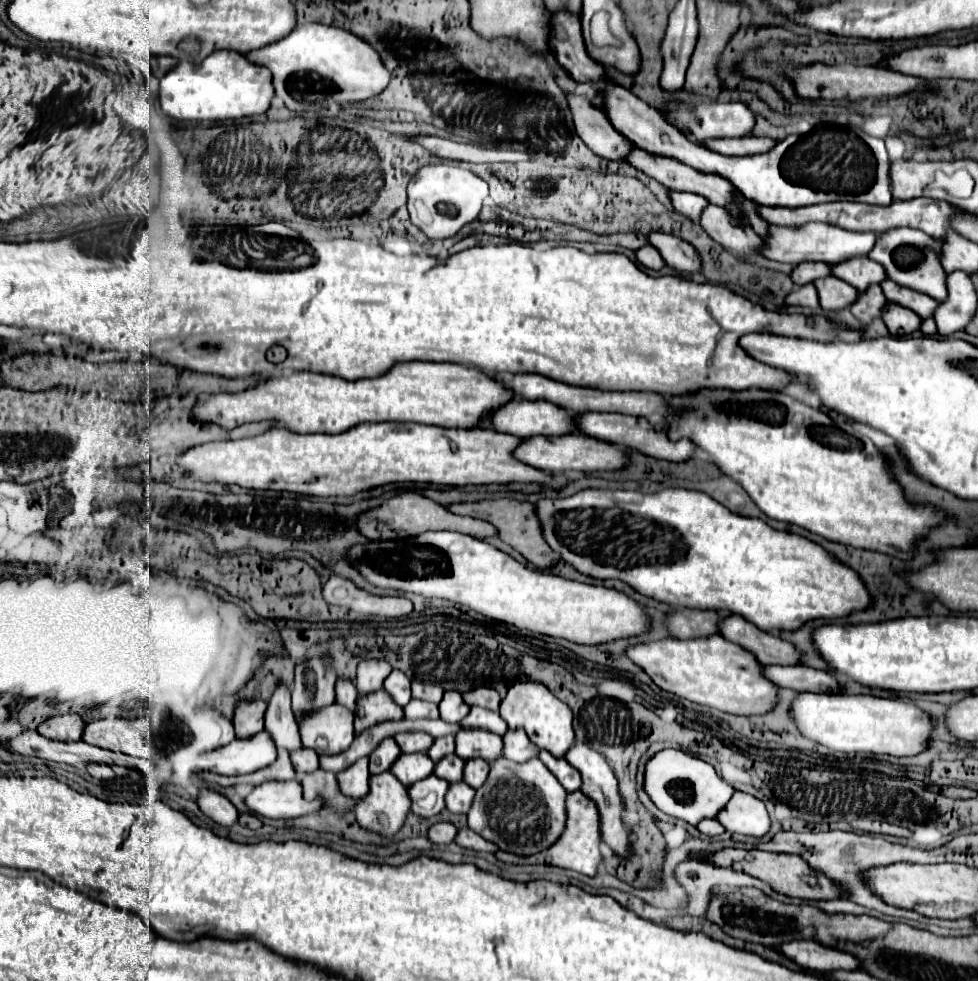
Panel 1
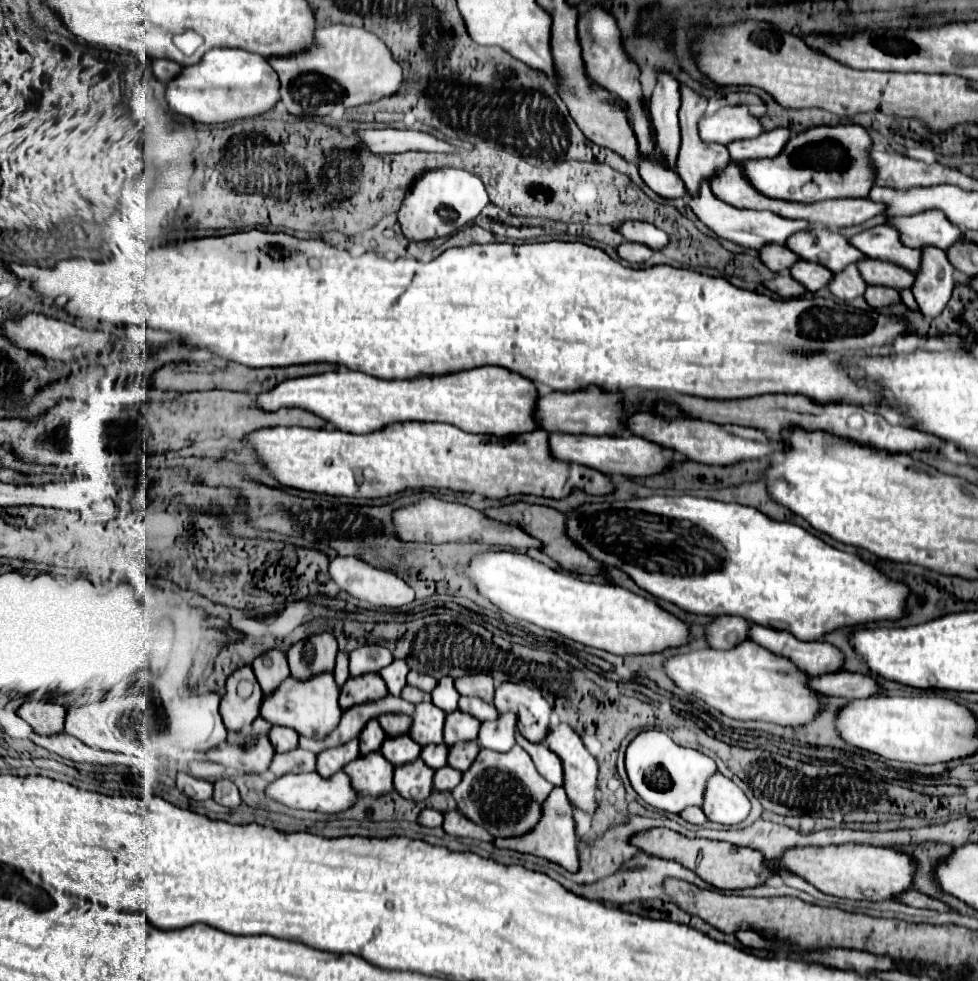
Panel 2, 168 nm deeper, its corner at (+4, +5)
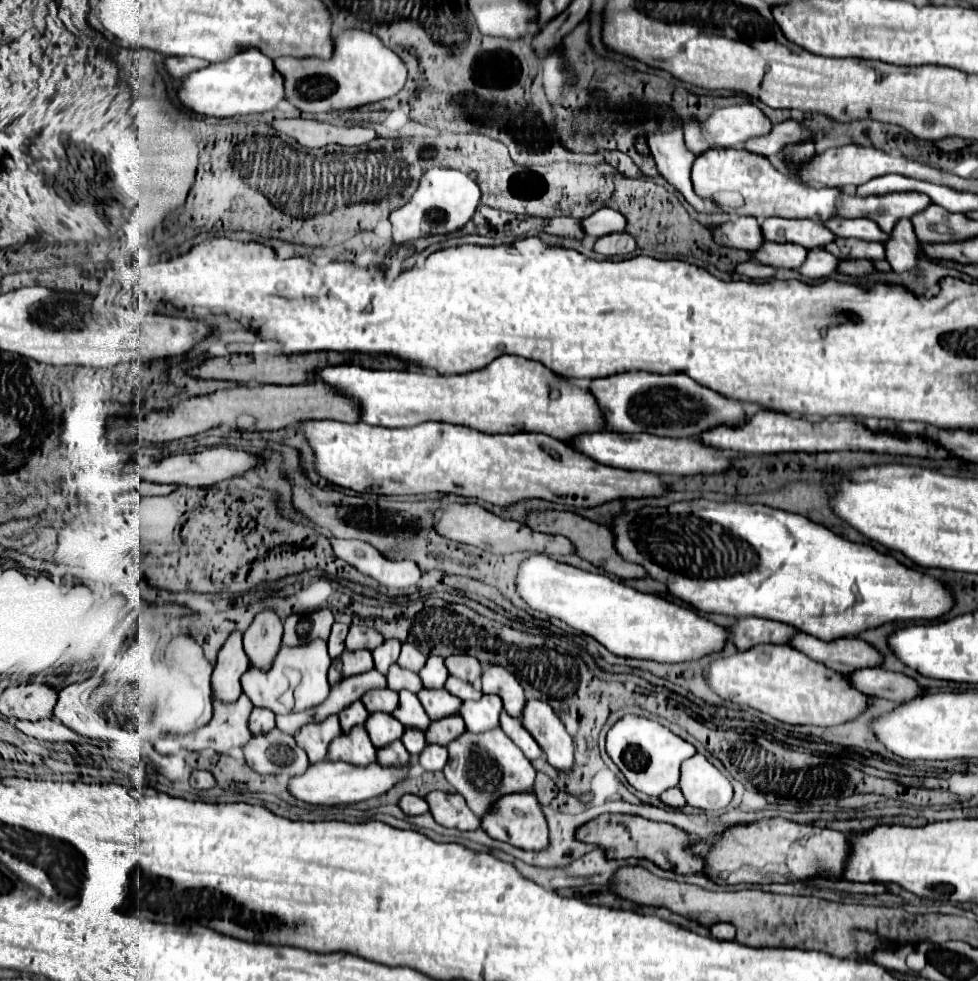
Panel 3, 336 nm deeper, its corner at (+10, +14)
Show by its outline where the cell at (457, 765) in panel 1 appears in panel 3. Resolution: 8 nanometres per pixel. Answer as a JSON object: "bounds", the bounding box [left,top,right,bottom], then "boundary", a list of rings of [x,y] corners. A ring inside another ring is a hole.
{"bounds":[402,729,428,755],"boundary":[[[406,729],[404,735],[402,735],[402,743],[404,743],[404,747],[406,747],[410,753],[414,753],[414,755],[420,755],[422,749],[428,745],[428,743],[426,743],[426,735],[424,735],[424,731],[420,731],[420,729]]]}

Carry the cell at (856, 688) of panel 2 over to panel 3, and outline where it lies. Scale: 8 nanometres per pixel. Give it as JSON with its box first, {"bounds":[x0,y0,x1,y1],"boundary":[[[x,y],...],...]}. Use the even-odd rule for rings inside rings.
{"bounds":[846,667,922,703],"boundary":[[[868,667],[868,669],[858,669],[846,675],[850,685],[854,685],[854,689],[858,689],[860,693],[868,695],[868,697],[884,697],[896,703],[908,701],[908,697],[916,697],[922,693],[922,687],[902,675],[902,673],[894,673],[894,671],[886,671],[882,667]]]}

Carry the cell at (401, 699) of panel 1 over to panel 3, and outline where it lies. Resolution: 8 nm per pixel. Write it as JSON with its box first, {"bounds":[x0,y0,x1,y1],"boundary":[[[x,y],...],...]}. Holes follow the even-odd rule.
{"bounds":[372,639,400,675],"boundary":[[[388,639],[388,641],[384,641],[384,645],[380,645],[378,649],[374,649],[372,655],[374,655],[374,665],[376,665],[376,669],[378,669],[382,675],[386,675],[388,669],[390,669],[390,665],[394,665],[394,663],[398,661],[400,643],[398,643],[396,639]]]}

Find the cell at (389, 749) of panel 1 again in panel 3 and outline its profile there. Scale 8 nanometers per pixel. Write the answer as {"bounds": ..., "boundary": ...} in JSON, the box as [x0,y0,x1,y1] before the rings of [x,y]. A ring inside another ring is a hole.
{"bounds":[338,701,370,733],"boundary":[[[354,701],[354,705],[346,707],[338,717],[340,717],[342,731],[344,731],[344,733],[350,733],[352,727],[356,727],[356,725],[364,725],[366,719],[370,717],[370,713],[366,713],[366,707],[362,705],[362,701]]]}

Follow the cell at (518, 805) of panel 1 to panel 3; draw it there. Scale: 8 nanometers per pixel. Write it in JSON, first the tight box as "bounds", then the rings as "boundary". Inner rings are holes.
{"bounds":[444,729,536,817],"boundary":[[[494,729],[480,735],[466,731],[456,741],[450,743],[448,753],[450,757],[444,767],[446,781],[466,799],[466,805],[478,817],[486,817],[502,795],[534,789],[536,769],[522,755],[522,751],[510,741],[510,737],[506,737],[502,729]]]}

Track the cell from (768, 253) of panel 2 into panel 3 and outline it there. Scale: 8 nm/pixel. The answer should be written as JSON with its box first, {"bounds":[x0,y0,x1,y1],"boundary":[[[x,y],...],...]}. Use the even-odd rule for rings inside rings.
{"bounds":[714,217,762,251],"boundary":[[[738,217],[714,229],[714,241],[726,247],[756,251],[762,247],[762,227],[754,217]]]}

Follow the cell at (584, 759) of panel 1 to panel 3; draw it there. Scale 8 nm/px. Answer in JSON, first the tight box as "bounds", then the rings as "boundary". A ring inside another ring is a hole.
{"bounds":[522,699,574,773],"boundary":[[[528,699],[522,723],[538,741],[554,769],[568,773],[574,767],[574,739],[548,703]]]}

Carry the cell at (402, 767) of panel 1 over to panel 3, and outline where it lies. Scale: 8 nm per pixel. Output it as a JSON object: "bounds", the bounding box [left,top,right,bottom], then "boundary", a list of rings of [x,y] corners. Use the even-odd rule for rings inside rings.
{"bounds":[364,713,404,749],"boundary":[[[372,713],[364,727],[376,749],[382,749],[382,745],[390,745],[392,741],[402,739],[404,733],[404,725],[386,713]]]}

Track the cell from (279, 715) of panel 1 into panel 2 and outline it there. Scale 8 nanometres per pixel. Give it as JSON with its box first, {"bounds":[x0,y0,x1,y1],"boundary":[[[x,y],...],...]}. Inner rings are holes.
{"bounds":[252,650,290,694],"boundary":[[[268,650],[266,654],[258,656],[252,662],[252,670],[264,694],[270,694],[284,678],[290,676],[286,654],[282,650]]]}

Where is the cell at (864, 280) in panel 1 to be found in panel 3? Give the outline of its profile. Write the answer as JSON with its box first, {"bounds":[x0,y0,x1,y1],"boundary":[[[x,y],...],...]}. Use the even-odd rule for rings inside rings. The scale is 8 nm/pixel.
{"bounds":[762,217,836,249],"boundary":[[[770,217],[762,221],[762,233],[766,241],[774,243],[796,243],[810,249],[826,247],[830,241],[836,241],[834,233],[822,223],[812,219],[780,219]]]}

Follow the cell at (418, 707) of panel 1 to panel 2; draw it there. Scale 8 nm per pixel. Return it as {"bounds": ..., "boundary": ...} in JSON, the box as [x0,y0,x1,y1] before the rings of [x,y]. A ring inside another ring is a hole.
{"bounds":[400,686,430,704],"boundary":[[[404,686],[402,694],[400,694],[404,700],[416,704],[416,702],[430,702],[430,694],[428,692],[422,692],[420,688],[414,688],[414,686]]]}

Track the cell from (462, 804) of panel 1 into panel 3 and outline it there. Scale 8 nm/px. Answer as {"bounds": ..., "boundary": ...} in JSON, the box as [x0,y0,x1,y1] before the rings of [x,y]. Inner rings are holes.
{"bounds":[418,745,448,771],"boundary":[[[426,745],[426,749],[418,759],[422,769],[426,771],[442,771],[446,761],[448,761],[448,751],[446,747],[440,747],[440,745]]]}

